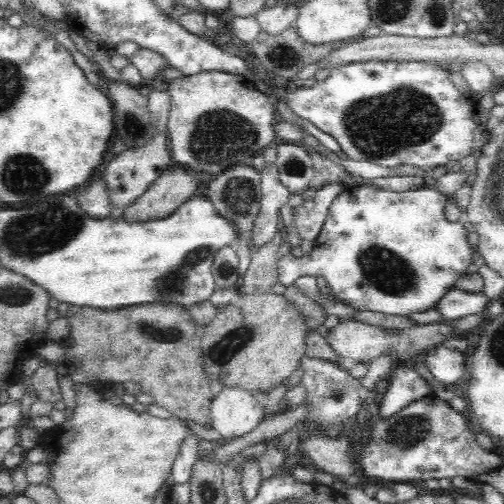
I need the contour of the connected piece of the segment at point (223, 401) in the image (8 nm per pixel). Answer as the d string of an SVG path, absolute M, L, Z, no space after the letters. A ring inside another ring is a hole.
M240 388L223 389L212 400L210 413L211 427L226 440L252 432L266 418L255 396Z

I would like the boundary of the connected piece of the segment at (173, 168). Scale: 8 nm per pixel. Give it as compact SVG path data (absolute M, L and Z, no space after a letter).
M172 162L122 214L128 222L136 223L166 218L178 206L201 192L199 181L199 177L193 176L191 171Z

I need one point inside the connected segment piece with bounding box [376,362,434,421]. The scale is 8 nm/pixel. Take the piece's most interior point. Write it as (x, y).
(405, 386)

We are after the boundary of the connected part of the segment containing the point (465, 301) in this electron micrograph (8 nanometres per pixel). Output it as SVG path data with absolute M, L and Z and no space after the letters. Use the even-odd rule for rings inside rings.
M452 289L435 306L445 321L456 320L470 315L486 314L490 300L482 293L469 293L460 289Z

